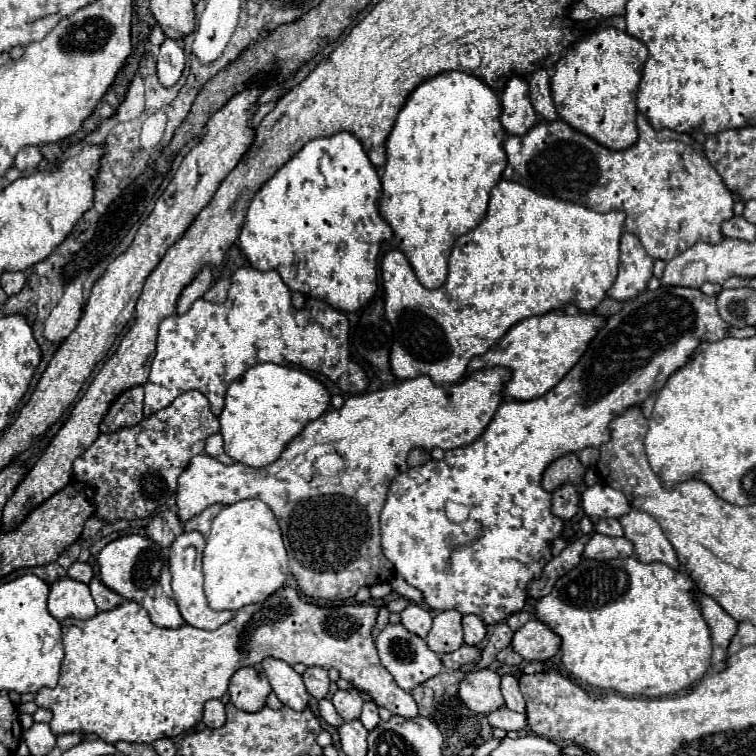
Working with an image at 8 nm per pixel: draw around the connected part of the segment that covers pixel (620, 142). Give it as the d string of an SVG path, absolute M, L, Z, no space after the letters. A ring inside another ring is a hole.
M615 27L595 31L581 39L557 61L555 75L551 77L551 97L557 115L607 149L629 149L637 141L635 101L645 59L647 47Z

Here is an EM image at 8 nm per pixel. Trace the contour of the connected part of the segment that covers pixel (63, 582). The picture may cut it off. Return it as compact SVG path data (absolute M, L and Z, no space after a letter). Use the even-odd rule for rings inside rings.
M69 577L59 579L51 585L49 593L49 613L57 619L91 619L97 615L97 605L89 593L89 585L73 581Z

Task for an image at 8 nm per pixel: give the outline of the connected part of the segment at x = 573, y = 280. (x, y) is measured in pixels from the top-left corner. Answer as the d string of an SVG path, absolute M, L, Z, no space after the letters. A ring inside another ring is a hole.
M501 179L491 189L485 219L455 241L449 257L449 275L439 289L423 287L399 249L387 251L381 261L381 279L385 291L385 319L393 327L389 365L395 379L405 381L427 375L437 385L457 383L465 375L471 357L491 349L515 323L563 309L569 303L577 305L581 313L593 311L615 283L623 221L623 211L597 213L577 203L539 195L521 183Z

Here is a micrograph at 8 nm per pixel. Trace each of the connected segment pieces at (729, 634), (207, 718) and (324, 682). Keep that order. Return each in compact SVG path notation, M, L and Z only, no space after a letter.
M695 591L693 595L701 607L701 615L703 615L705 623L709 625L709 631L713 637L711 669L721 671L725 667L725 659L727 659L727 645L737 631L737 621L729 613L725 613L725 609L709 595L703 595L699 591Z
M211 699L205 703L205 713L203 713L203 723L207 727L221 727L225 723L225 707L221 701Z
M309 667L303 673L303 683L305 683L309 695L315 699L323 699L329 691L329 677L327 677L327 671L321 667Z

